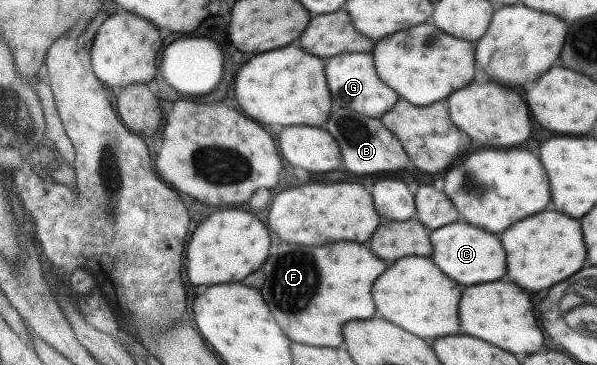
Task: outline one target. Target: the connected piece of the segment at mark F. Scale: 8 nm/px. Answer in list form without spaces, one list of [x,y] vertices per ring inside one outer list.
[[[335,241],[323,247],[305,245],[283,245],[275,255],[269,255],[263,263],[265,281],[261,285],[263,301],[267,303],[273,319],[281,331],[293,343],[313,345],[313,347],[337,347],[341,341],[341,327],[351,319],[371,319],[375,313],[369,289],[373,281],[385,271],[387,263],[375,257],[365,245],[355,241]]]

